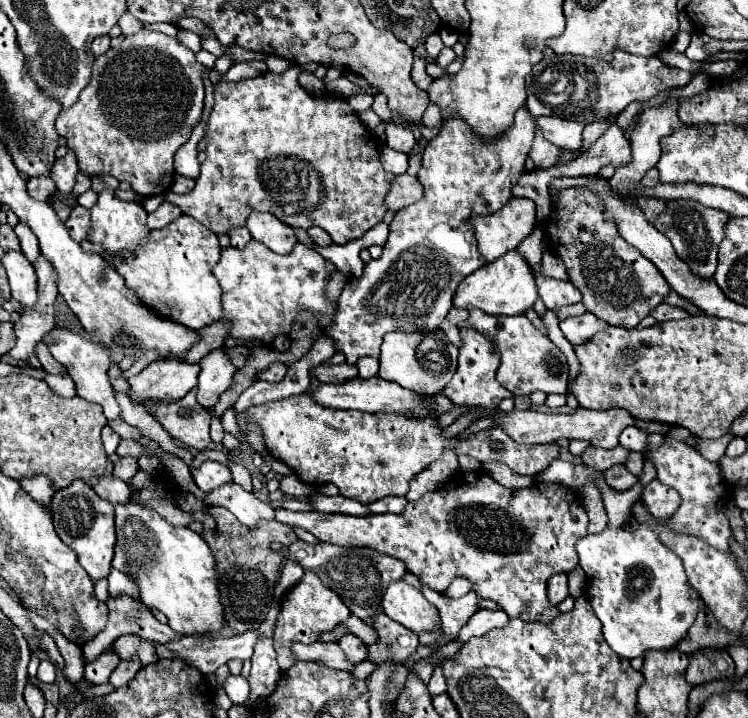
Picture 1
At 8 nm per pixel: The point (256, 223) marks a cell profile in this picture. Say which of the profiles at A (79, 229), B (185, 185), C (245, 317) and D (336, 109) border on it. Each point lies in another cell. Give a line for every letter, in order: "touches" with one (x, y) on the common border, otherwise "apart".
A: apart
B: apart
C: touches (273, 250)
D: touches (271, 214)

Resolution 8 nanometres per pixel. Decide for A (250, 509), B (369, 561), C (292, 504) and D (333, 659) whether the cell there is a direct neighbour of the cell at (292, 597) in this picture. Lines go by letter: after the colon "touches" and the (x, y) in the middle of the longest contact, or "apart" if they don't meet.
A: apart
B: touches (329, 588)
C: apart
D: touches (302, 643)

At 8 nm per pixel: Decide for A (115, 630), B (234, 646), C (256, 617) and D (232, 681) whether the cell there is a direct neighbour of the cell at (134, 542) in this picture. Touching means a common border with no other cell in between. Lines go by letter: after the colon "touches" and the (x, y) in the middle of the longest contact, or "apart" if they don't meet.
A: touches (146, 606)
B: touches (200, 635)
C: touches (217, 578)
D: apart

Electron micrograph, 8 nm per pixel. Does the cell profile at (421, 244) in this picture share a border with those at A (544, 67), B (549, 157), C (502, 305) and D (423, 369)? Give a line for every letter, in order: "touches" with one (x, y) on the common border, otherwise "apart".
A: touches (529, 111)
B: touches (531, 143)
C: touches (463, 279)
D: touches (405, 332)

